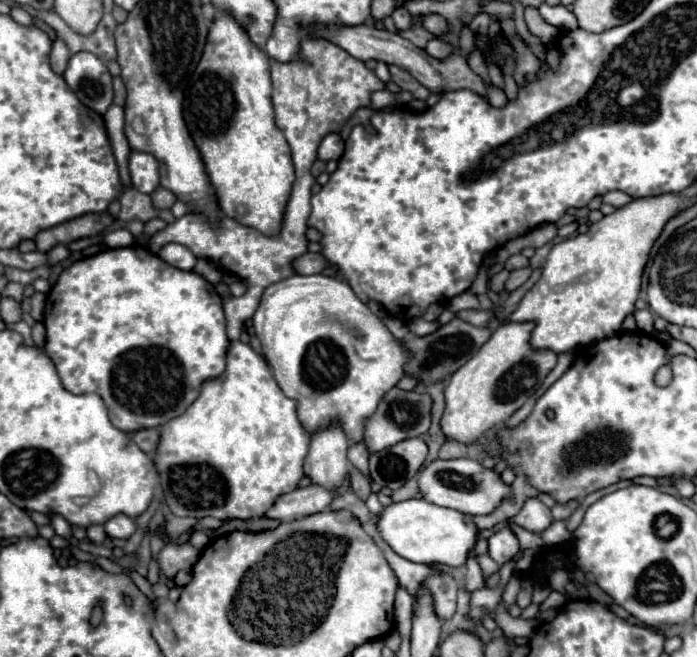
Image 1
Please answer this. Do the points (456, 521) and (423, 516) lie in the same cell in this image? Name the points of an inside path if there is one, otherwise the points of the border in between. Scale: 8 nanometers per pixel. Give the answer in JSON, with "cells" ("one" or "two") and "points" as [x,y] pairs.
{"cells":"one","points":[[440,522]]}

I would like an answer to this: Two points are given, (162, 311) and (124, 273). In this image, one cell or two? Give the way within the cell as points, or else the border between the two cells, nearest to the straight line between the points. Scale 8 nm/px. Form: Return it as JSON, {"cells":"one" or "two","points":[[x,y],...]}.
{"cells":"one","points":[[150,301]]}

